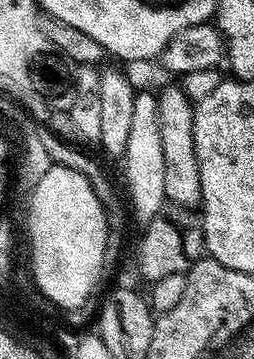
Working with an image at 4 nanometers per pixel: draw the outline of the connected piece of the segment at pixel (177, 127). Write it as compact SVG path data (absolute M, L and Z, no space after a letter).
M185 87L166 88L157 93L160 118L160 146L164 150L164 194L171 205L194 210L201 205L200 162L196 158L196 138L192 134L194 104Z

